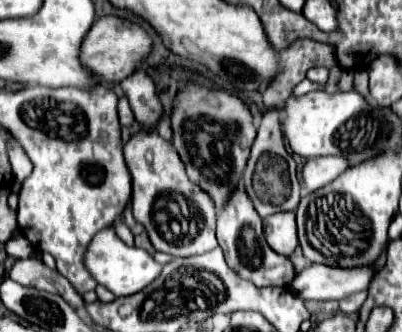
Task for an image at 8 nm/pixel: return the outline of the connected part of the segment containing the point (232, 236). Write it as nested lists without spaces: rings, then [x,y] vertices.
[[[239,188],[235,196],[231,196],[231,204],[227,204],[227,208],[223,208],[223,216],[217,218],[217,242],[225,254],[227,266],[243,280],[253,282],[257,288],[291,284],[295,276],[293,264],[289,262],[289,258],[283,258],[267,246],[261,230],[261,216],[255,212],[251,200],[247,200],[243,188]]]

